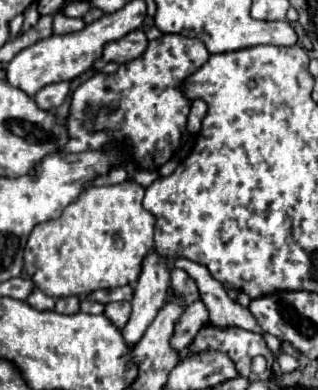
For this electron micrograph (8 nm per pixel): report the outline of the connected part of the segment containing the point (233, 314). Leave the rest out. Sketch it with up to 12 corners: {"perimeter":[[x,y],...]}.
{"perimeter":[[177,258],[175,268],[195,278],[209,322],[261,332],[273,354],[283,342],[265,334],[247,308],[231,300],[205,266]]}

